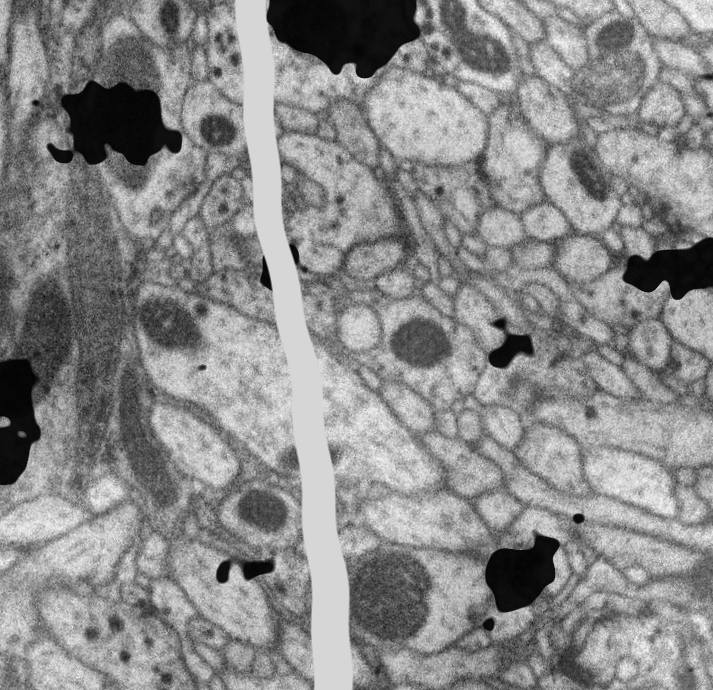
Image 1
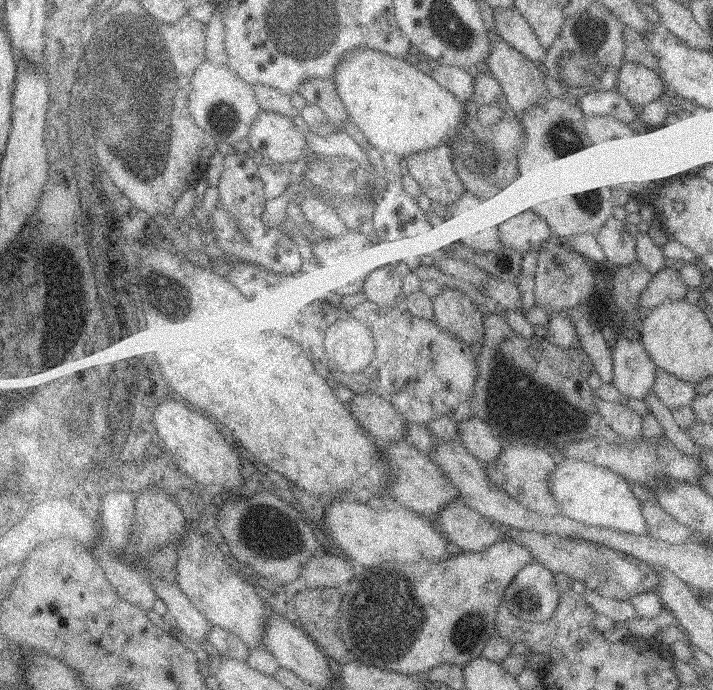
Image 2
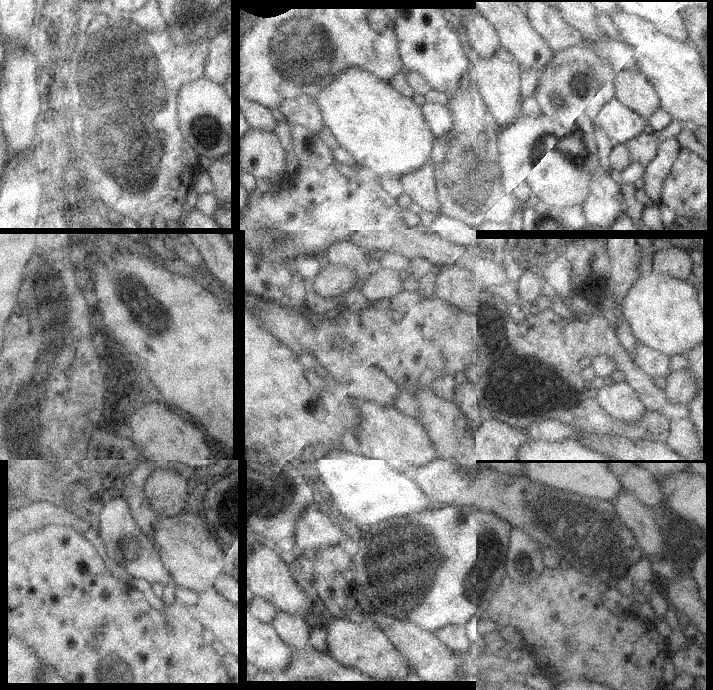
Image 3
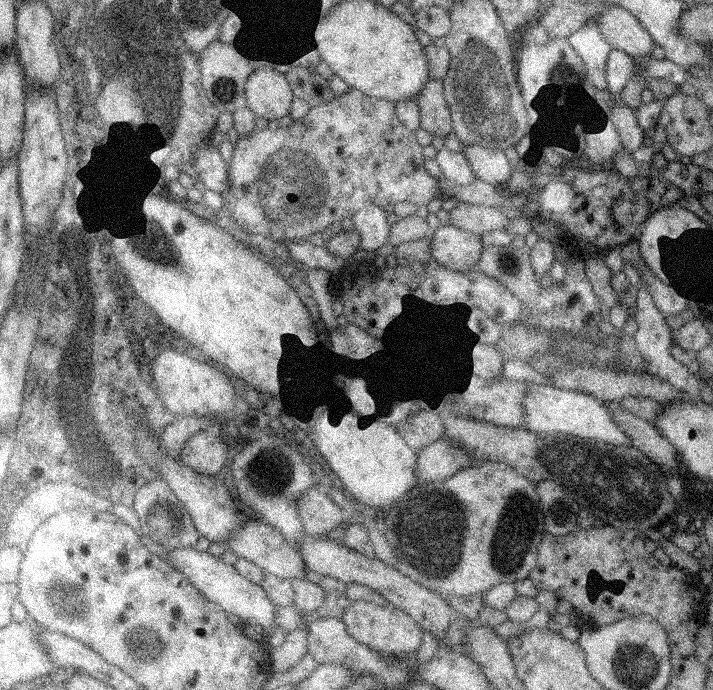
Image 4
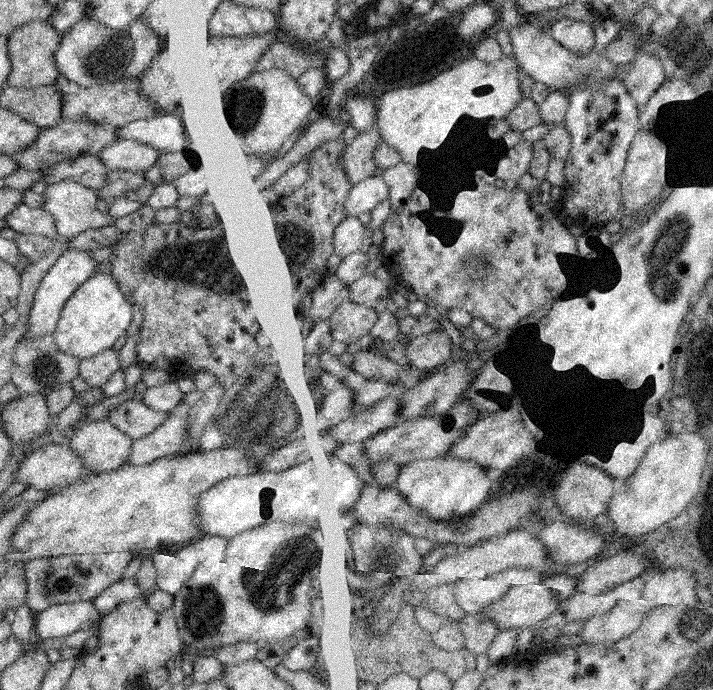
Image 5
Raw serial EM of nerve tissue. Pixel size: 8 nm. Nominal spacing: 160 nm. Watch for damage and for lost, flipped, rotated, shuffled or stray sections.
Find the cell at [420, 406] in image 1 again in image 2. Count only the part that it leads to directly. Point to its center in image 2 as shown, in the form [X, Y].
[377, 418]

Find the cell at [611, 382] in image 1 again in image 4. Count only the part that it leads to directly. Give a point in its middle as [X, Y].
[653, 338]

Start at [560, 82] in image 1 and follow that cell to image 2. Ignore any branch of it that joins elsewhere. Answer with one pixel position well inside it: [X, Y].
[510, 26]

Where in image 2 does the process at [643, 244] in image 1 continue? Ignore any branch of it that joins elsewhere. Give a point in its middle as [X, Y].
[617, 245]

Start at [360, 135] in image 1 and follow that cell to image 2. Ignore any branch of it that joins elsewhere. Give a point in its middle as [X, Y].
[321, 93]

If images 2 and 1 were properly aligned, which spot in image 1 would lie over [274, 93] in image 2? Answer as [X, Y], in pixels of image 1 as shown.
[292, 102]

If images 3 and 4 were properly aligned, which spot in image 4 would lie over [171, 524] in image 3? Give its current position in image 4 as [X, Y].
[207, 492]

